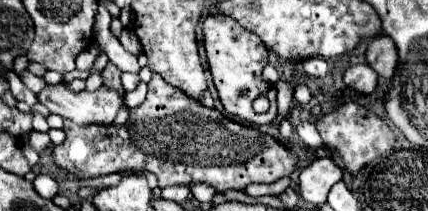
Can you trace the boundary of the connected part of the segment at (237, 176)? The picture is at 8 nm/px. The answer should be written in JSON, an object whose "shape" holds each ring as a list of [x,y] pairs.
{"shape":[[[154,75],[148,83],[146,101],[130,109],[130,121],[122,127],[116,125],[74,125],[72,121],[64,121],[66,141],[54,147],[54,161],[58,167],[74,173],[80,179],[100,177],[118,171],[136,171],[146,169],[156,175],[158,187],[170,185],[190,185],[190,183],[206,183],[214,187],[218,193],[226,189],[246,189],[250,183],[274,183],[280,177],[290,175],[298,165],[298,155],[286,149],[274,137],[258,131],[252,125],[238,123],[230,117],[224,117],[218,109],[208,109],[200,101],[188,97],[180,89],[174,89],[160,75]]]}

